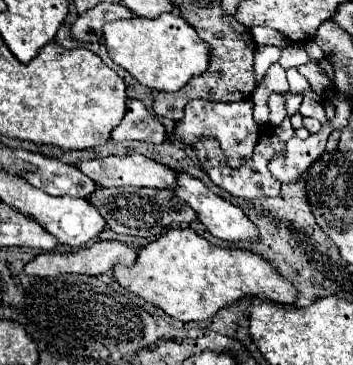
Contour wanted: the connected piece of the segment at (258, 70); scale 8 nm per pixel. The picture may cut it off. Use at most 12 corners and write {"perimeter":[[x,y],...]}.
{"perimeter":[[281,47],[255,49],[253,75],[257,85],[267,69],[279,61]]}

